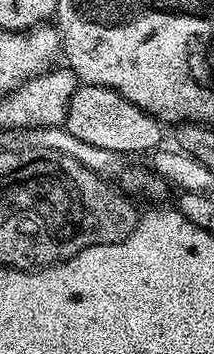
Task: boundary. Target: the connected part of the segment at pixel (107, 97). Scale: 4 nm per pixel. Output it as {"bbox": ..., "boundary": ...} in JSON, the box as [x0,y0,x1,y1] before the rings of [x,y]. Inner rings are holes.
{"bbox":[64,85,163,156],"boundary":[[[78,85],[71,96],[64,127],[71,132],[71,136],[83,140],[83,144],[95,144],[95,148],[107,148],[122,156],[145,153],[148,155],[162,145],[163,126],[155,116],[143,112],[143,108],[119,96],[119,92],[102,86]]]}

